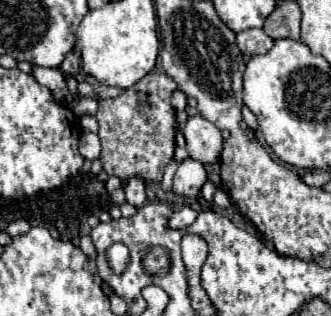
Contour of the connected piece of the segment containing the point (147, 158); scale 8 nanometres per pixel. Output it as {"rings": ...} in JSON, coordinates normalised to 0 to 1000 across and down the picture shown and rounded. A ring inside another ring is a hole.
{"rings":[[[447,231],[411,269],[344,313],[302,313],[296,326],[296,434],[308,446],[314,541],[363,566],[417,554],[429,566],[483,579],[495,528],[526,503],[526,427],[532,370],[514,332],[514,307],[532,269],[502,231]],[[393,351],[393,370],[381,358]]]}

